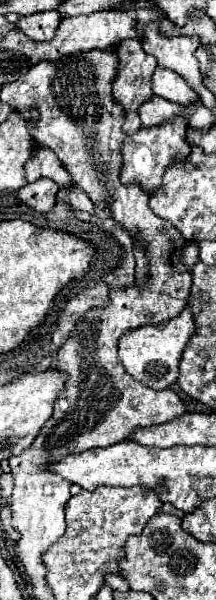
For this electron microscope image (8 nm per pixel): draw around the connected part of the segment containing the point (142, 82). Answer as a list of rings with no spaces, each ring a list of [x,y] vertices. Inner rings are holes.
[[[140,40],[120,42],[118,50],[116,50],[116,56],[118,56],[118,70],[116,70],[116,78],[112,82],[112,96],[124,108],[124,126],[122,126],[122,130],[126,134],[134,134],[134,130],[138,130],[138,126],[140,126],[140,118],[138,118],[138,112],[136,112],[138,102],[142,102],[142,98],[148,98],[152,94],[150,78],[152,78],[152,72],[156,68],[156,60],[142,50]]]

